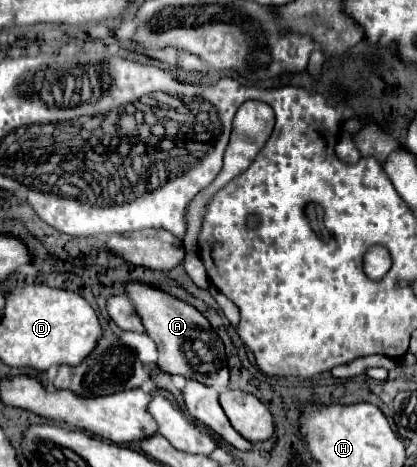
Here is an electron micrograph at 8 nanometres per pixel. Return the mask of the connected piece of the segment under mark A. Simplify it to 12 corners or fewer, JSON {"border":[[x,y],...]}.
{"border":[[125,284],[157,366],[229,386],[221,338],[187,302]]}

